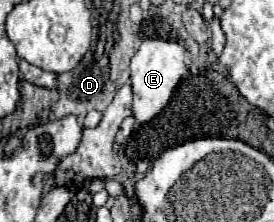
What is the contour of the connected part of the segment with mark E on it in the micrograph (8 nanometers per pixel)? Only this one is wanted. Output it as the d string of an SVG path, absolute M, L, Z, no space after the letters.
M147 38L131 58L131 86L133 86L133 104L131 112L137 124L151 122L171 100L175 86L187 74L185 68L185 48L177 42L167 42L161 38Z

